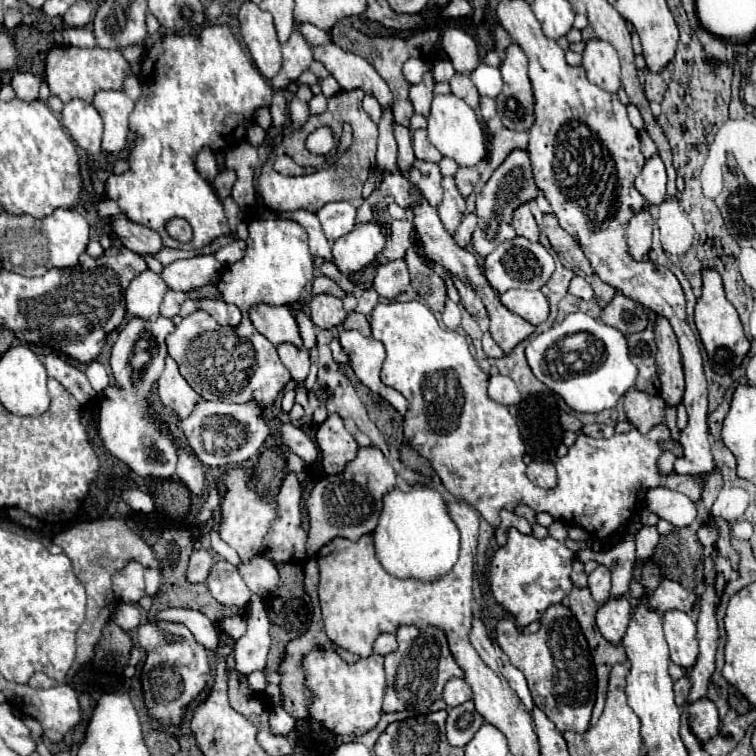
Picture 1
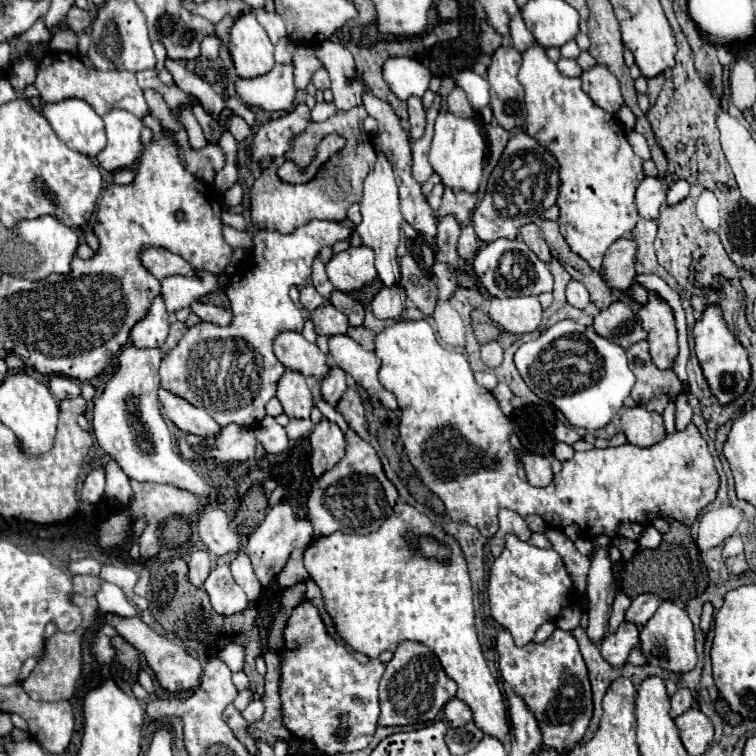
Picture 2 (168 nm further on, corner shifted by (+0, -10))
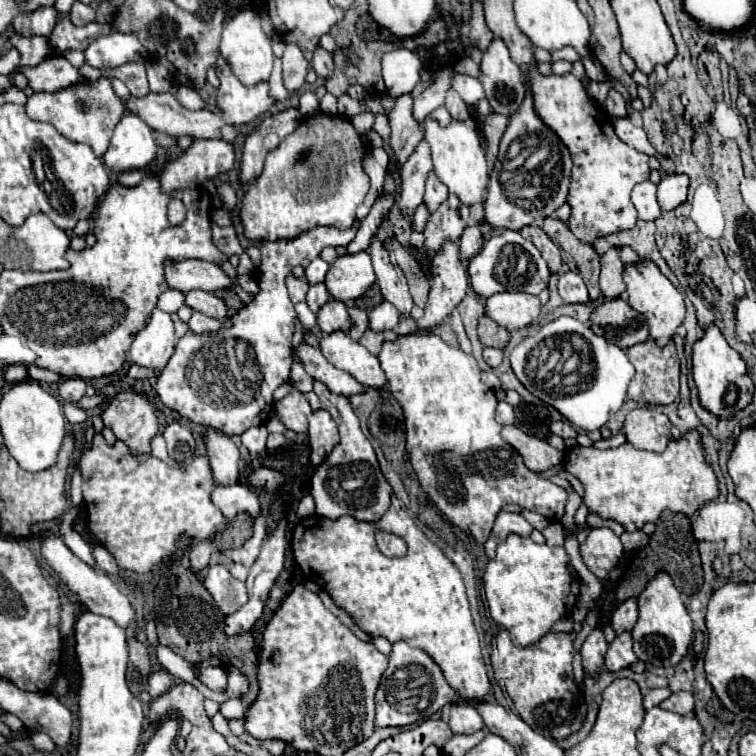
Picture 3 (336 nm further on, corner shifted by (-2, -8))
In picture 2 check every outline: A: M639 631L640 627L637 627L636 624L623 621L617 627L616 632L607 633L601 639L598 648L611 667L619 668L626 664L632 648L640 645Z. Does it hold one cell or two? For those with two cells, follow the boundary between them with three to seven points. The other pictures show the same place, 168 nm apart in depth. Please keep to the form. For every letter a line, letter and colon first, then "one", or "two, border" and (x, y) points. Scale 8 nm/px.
A: one

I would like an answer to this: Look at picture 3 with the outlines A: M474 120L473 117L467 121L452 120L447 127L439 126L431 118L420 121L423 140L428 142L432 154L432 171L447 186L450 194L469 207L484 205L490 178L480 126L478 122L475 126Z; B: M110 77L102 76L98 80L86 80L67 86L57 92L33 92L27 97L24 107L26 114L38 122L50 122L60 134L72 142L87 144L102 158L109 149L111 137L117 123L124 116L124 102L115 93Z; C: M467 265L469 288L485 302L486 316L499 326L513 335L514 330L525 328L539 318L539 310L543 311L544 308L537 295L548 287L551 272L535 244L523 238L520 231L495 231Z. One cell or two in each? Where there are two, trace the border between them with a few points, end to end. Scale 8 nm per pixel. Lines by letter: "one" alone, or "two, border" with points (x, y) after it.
A: one
B: one
C: two, border (536, 295), (525, 291), (500, 291), (493, 293), (484, 301)

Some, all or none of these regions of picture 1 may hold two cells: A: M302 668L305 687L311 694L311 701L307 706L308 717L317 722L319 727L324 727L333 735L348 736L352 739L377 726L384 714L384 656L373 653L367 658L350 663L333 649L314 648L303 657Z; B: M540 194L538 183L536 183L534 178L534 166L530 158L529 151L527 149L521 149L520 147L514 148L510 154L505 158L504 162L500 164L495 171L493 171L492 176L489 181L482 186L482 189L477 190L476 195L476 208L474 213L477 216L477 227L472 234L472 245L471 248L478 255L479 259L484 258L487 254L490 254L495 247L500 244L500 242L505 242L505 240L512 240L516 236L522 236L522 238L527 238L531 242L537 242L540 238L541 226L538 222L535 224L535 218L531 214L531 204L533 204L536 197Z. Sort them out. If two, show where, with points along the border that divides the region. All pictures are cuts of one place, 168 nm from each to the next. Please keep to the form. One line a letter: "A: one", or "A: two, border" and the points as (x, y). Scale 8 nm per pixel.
A: one
B: two, border (530, 204), (521, 204), (513, 212), (511, 225), (517, 235)

